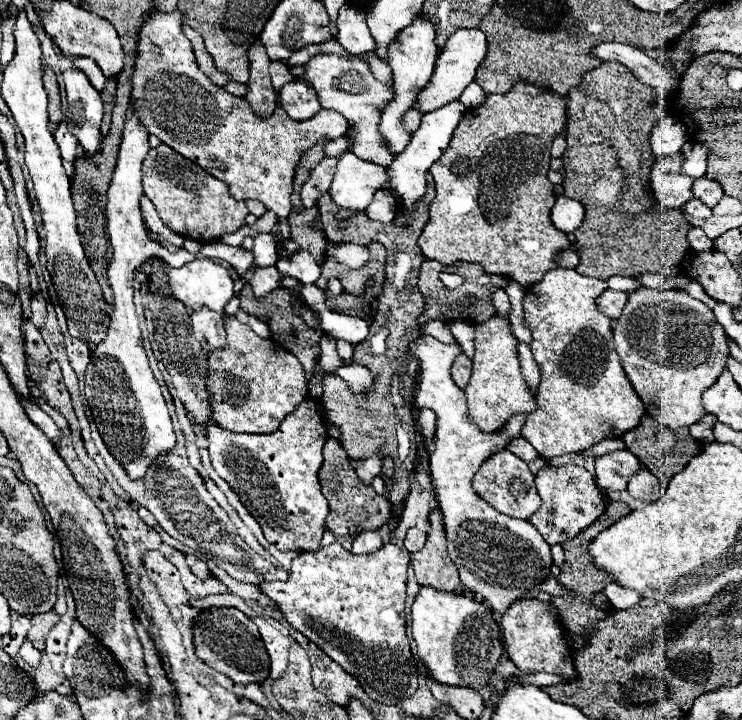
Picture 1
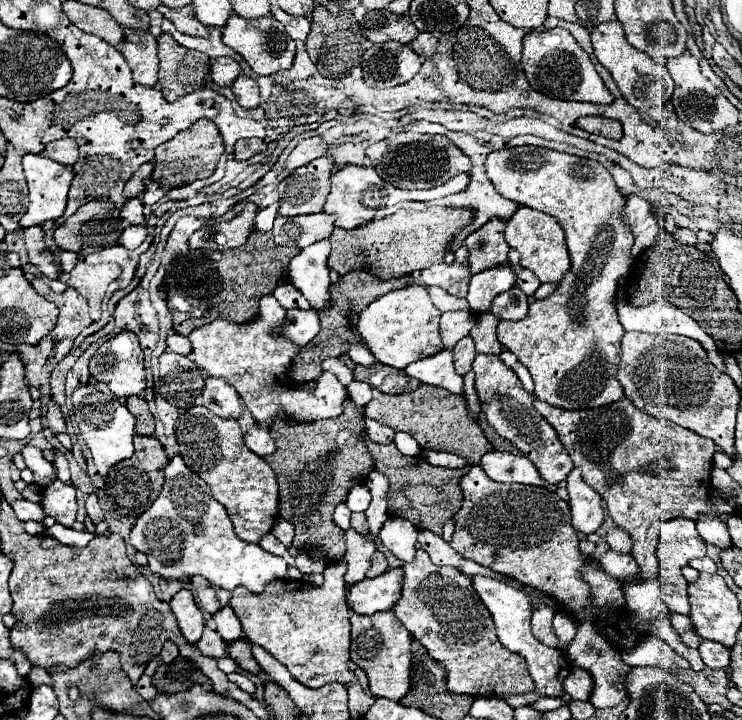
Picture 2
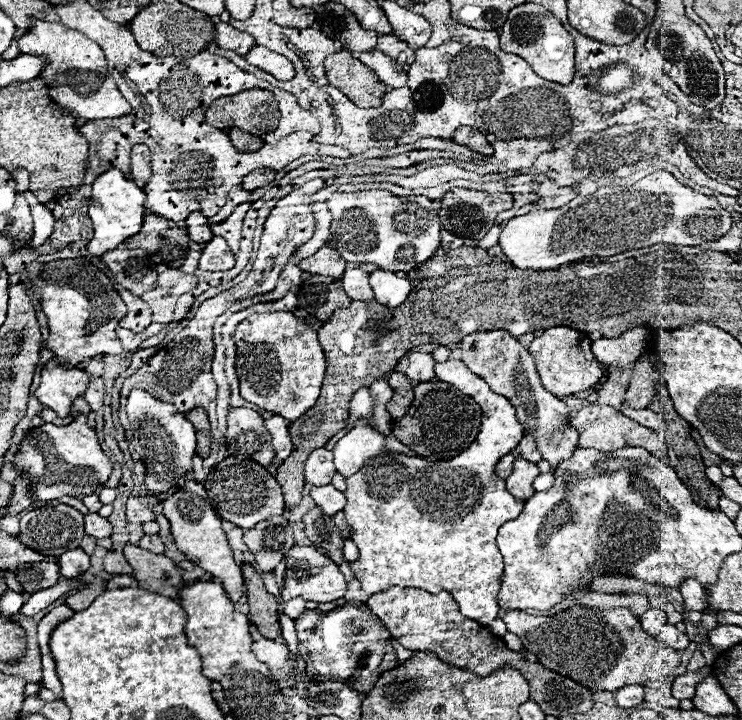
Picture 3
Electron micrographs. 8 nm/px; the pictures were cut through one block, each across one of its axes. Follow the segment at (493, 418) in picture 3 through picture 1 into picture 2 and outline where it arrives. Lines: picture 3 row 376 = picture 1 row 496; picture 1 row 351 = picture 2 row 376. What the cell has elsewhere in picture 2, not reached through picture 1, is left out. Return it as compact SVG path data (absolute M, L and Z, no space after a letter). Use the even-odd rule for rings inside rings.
M443 349L434 356L412 362L404 368L404 372L412 378L418 378L424 384L440 386L440 388L446 388L450 392L462 392L460 390L462 378L460 378L460 374L455 372L451 350Z

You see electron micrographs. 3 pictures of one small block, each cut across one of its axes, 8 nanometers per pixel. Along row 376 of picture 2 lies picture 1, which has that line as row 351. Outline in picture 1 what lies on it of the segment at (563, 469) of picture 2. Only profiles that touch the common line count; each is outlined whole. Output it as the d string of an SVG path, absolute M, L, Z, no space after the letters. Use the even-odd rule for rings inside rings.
M496 314L490 320L476 324L476 354L474 354L474 366L472 376L466 386L466 404L468 404L468 416L474 420L474 424L486 432L494 434L502 430L502 426L514 416L514 414L530 414L536 410L536 396L528 388L518 360L516 350L516 336L512 332L510 322Z

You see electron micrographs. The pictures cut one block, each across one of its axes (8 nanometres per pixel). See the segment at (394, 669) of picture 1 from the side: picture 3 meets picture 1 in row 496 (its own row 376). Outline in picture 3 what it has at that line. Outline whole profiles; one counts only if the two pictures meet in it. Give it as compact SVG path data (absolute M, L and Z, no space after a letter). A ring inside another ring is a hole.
M412 352L408 356L408 368L406 368L406 376L414 382L414 384L420 384L420 382L430 382L434 380L434 358L432 354L424 354L424 352Z

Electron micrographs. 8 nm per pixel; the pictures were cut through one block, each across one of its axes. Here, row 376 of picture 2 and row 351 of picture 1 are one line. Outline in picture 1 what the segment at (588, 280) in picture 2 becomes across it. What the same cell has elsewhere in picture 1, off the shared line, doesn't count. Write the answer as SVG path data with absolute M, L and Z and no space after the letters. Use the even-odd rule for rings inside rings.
M554 268L538 284L530 286L524 296L524 320L532 330L532 354L540 366L540 386L536 392L538 410L526 418L524 438L548 458L568 452L582 452L606 438L620 438L624 432L638 426L644 404L636 396L628 376L614 350L612 320L596 306L596 298L606 290L606 282L598 278L584 278L576 270Z

